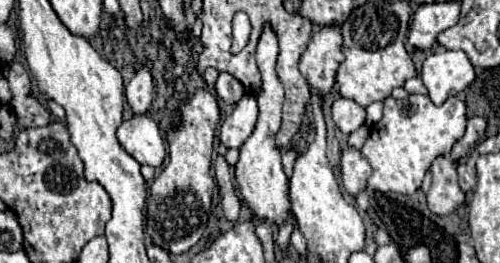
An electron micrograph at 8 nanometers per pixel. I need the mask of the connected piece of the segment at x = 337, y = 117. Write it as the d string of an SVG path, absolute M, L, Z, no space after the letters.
M336 97L332 103L332 117L336 127L350 135L352 131L356 131L358 127L364 125L366 119L366 111L352 99L344 99L344 97Z

